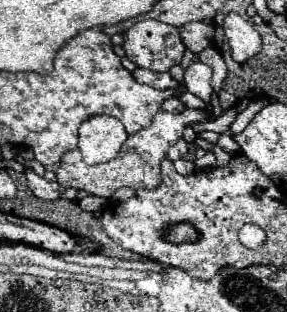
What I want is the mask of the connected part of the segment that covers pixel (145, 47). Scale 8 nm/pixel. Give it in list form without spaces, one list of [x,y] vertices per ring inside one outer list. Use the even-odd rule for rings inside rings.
[[[154,19],[134,23],[124,35],[126,57],[138,67],[168,71],[182,61],[184,45],[176,27]]]

